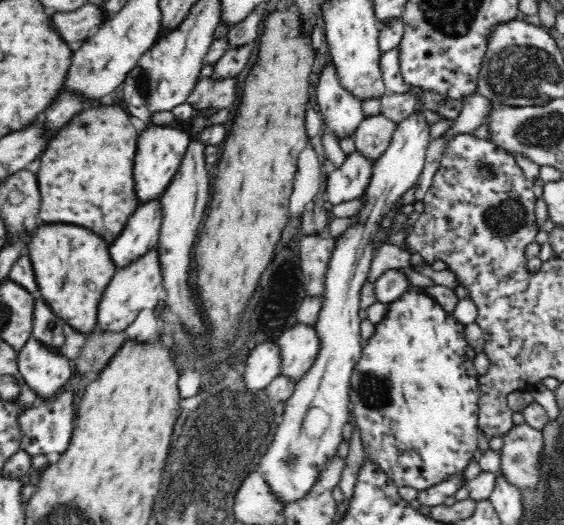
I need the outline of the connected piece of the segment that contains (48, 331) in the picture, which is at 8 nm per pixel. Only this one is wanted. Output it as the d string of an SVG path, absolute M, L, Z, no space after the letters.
M43 299L35 300L32 337L39 340L43 346L51 348L57 354L63 354L65 345L63 322L56 316Z

